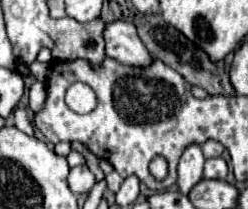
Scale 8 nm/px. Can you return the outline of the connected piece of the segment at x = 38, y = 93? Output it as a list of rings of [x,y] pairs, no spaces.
[[[35,81],[29,89],[29,107],[33,111],[39,111],[45,103],[45,85],[41,81]]]

